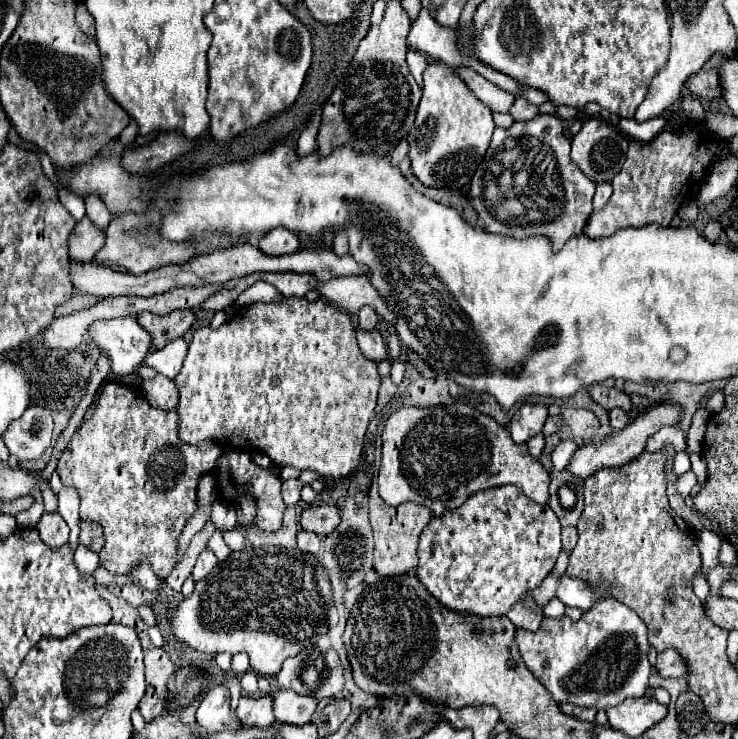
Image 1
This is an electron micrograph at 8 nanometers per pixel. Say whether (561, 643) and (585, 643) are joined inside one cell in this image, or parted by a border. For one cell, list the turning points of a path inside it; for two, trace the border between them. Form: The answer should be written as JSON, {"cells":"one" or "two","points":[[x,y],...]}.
{"cells":"one","points":[[573,640]]}

